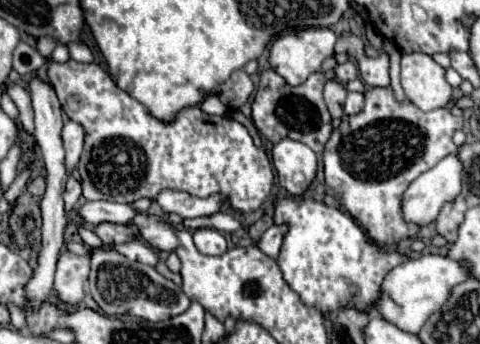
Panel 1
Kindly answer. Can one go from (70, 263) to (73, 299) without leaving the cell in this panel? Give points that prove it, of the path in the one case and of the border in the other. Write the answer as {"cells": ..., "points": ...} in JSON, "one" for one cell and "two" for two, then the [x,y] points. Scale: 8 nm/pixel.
{"cells":"one","points":[[73,281]]}

